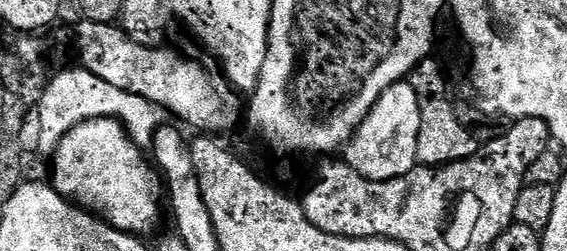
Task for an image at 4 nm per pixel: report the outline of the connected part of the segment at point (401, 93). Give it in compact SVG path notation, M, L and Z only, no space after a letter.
M402 80L388 86L379 100L369 109L369 114L357 125L357 131L343 150L344 161L355 172L376 182L386 182L406 174L418 165L417 141L419 140L419 100L415 88Z

